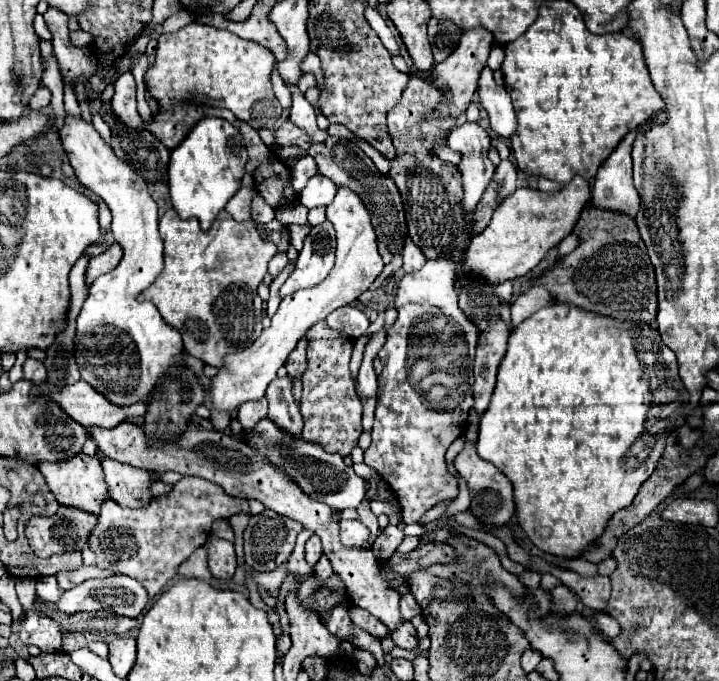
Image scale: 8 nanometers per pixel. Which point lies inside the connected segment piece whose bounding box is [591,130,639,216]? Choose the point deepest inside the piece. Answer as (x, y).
(613, 189)

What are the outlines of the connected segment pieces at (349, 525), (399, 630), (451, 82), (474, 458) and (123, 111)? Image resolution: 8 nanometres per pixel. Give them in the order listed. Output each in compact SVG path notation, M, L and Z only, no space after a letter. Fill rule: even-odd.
M341 520L341 542L345 546L361 548L369 538L371 538L371 532L361 520Z
M403 620L389 636L401 648L409 648L409 650L417 648L417 632L415 632L415 626L409 620Z
M479 26L469 28L469 30L463 32L457 50L447 60L443 60L441 64L435 64L435 68L433 68L435 86L437 88L449 88L449 96L445 94L445 100L439 106L439 110L435 110L435 114L447 114L447 116L457 118L461 112L467 110L467 106L469 106L469 102L471 102L471 98L473 98L473 94L477 90L479 74L487 64L491 44L493 44L493 34L487 28L479 28Z
M467 442L465 444L465 448L461 450L461 454L455 458L455 468L461 474L461 478L467 482L467 488L471 492L469 512L477 520L481 520L483 524L489 524L489 526L509 524L511 516L515 514L515 498L513 498L511 482L507 480L507 476L503 472L497 470L497 466L493 466L491 462L487 462L487 460L483 460L483 458L477 456L475 442Z
M123 72L117 80L115 80L115 94L113 94L113 110L115 114L131 128L143 128L143 120L137 112L137 104L135 104L135 80L131 76L131 72Z

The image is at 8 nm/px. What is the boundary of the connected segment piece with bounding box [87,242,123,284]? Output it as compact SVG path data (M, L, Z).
M113 242L105 252L97 254L97 256L91 256L89 260L89 266L87 266L87 282L91 284L97 276L109 272L111 268L115 268L121 260L121 246L117 242Z

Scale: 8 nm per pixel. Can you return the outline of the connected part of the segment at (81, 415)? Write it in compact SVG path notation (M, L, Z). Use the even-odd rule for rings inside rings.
M79 380L73 386L51 386L51 384L43 384L43 386L35 386L33 394L45 394L49 398L53 398L71 418L75 418L75 422L83 424L83 426L101 426L101 428L113 428L123 420L137 420L143 418L147 412L147 402L139 400L131 406L115 406L113 402L107 402L107 398L103 398L103 394L97 394L97 390L93 390L91 384Z

